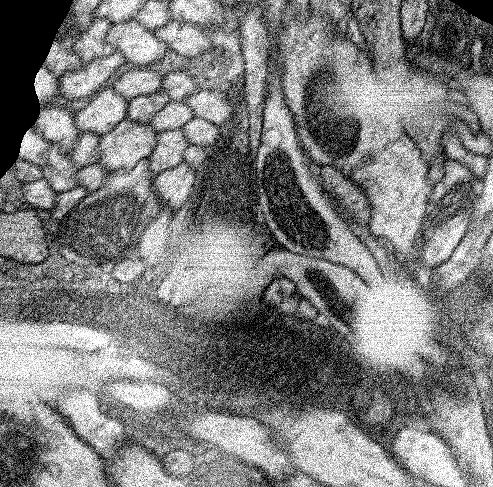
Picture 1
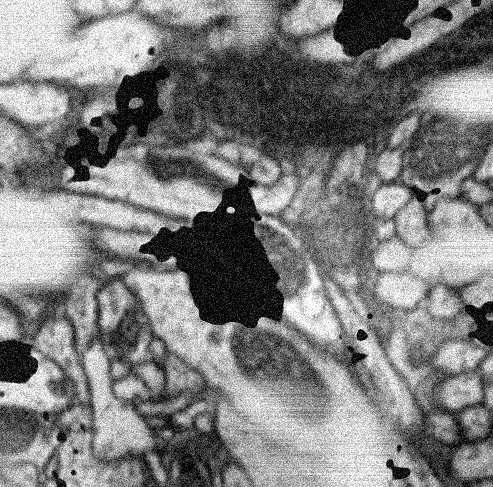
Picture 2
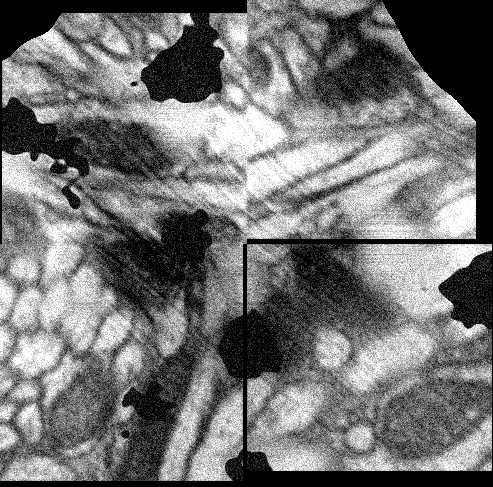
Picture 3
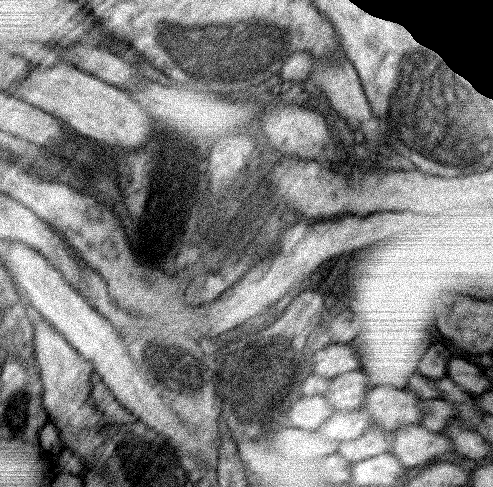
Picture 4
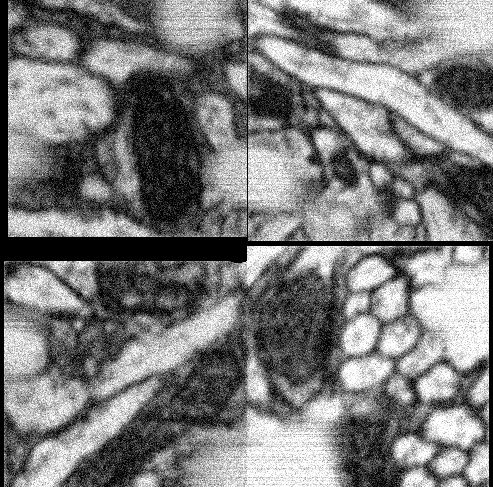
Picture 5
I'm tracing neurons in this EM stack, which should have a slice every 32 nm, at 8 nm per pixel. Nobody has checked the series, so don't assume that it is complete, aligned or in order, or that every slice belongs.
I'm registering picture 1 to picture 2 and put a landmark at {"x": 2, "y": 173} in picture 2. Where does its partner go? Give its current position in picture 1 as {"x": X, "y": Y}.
{"x": 484, "y": 407}

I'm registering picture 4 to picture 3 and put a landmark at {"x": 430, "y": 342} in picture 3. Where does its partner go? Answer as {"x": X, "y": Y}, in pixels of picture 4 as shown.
{"x": 160, "y": 94}

